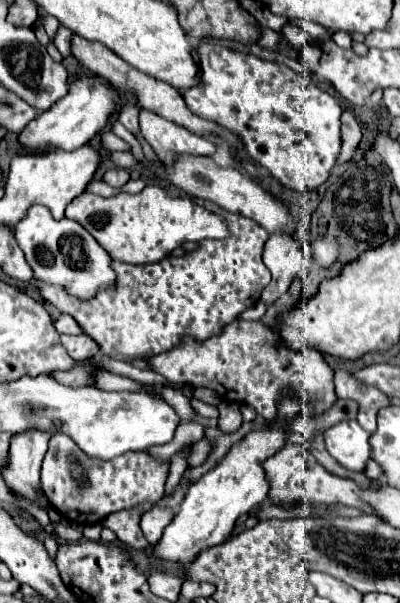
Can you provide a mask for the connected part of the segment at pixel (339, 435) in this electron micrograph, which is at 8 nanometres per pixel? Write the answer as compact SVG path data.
M357 420L339 422L325 430L327 452L347 470L363 472L367 460L371 458L371 434L363 430Z

